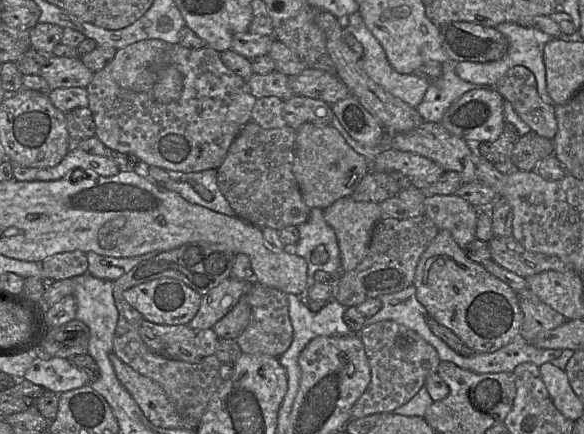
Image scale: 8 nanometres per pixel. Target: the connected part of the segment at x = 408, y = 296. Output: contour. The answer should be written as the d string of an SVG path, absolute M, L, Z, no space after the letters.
M414 284L399 292L381 295L379 298L382 308L375 315L366 318L366 325L383 320L392 320L402 324L432 345L441 361L455 364L454 358L457 358L458 353L431 331L427 323L428 312L417 299Z

